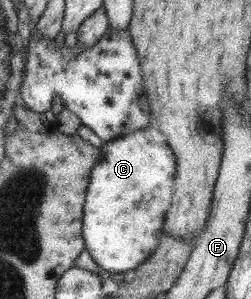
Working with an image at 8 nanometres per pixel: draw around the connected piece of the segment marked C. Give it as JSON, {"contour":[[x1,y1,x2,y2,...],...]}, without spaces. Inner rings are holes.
{"contour":[[151,125,103,145,104,159,92,167,88,203,84,203,84,243,98,269,129,275,159,245,158,233,172,197,174,155,163,133]]}

